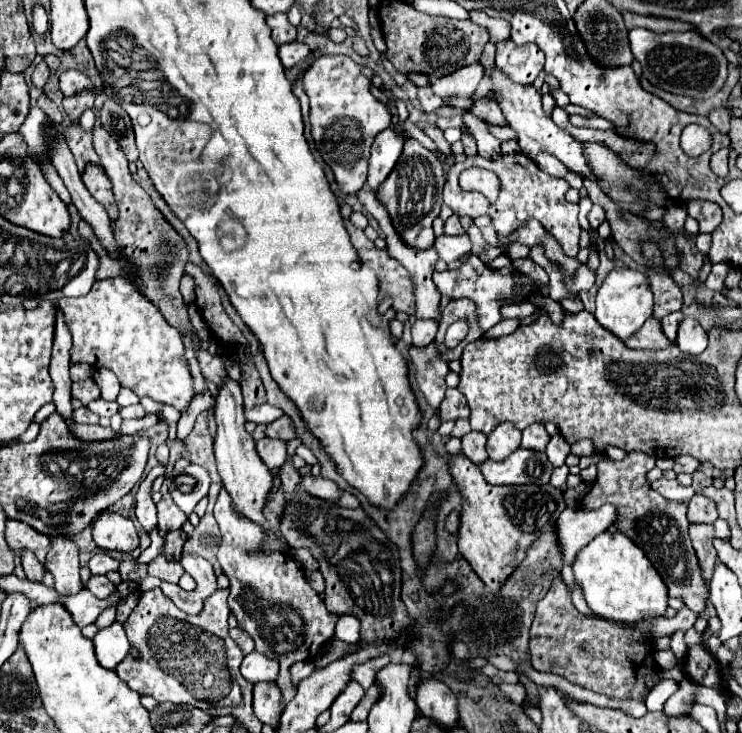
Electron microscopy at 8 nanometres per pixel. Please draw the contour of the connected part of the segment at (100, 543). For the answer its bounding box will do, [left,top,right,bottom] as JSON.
[93,511,139,553]

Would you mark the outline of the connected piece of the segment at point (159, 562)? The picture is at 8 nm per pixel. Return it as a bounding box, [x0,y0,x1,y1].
[147,553,185,585]

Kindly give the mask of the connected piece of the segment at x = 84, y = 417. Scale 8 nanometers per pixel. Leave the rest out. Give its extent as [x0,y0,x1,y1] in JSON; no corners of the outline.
[73,407,99,423]

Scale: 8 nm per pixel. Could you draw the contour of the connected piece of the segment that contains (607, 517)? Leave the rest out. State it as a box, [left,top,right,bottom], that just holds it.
[557,505,617,589]

